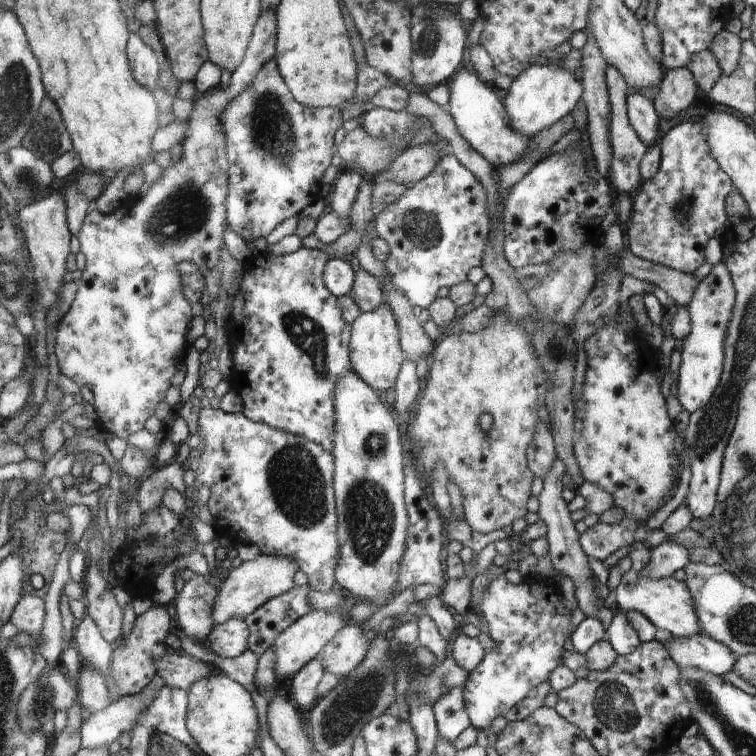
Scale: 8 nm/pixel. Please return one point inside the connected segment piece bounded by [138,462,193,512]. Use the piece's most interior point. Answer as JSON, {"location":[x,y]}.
{"location":[153,488]}

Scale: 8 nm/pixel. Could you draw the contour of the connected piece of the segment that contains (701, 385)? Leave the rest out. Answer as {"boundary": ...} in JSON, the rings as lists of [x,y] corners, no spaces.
{"boundary":[[[720,261],[720,264],[712,267],[708,276],[698,282],[692,300],[687,305],[692,318],[692,330],[690,340],[684,339],[679,343],[682,359],[677,380],[677,398],[686,412],[693,413],[705,407],[720,384],[724,364],[724,342],[726,342],[726,330],[728,330],[730,318],[732,318],[734,298],[736,298],[736,290],[734,290],[730,272],[724,262]]]}

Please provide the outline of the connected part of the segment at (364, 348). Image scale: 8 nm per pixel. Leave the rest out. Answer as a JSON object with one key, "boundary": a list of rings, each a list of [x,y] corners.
{"boundary":[[[382,302],[372,312],[360,313],[360,316],[352,324],[352,370],[366,384],[369,384],[370,388],[377,389],[378,392],[384,393],[384,390],[394,388],[396,376],[400,376],[401,368],[406,359],[400,343],[400,326],[397,316],[386,302]]]}

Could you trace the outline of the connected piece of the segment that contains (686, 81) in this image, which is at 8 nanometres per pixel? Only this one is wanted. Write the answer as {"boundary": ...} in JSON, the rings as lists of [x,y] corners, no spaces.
{"boundary":[[[689,67],[667,70],[661,91],[651,100],[659,118],[672,118],[686,110],[696,98],[696,86]]]}

